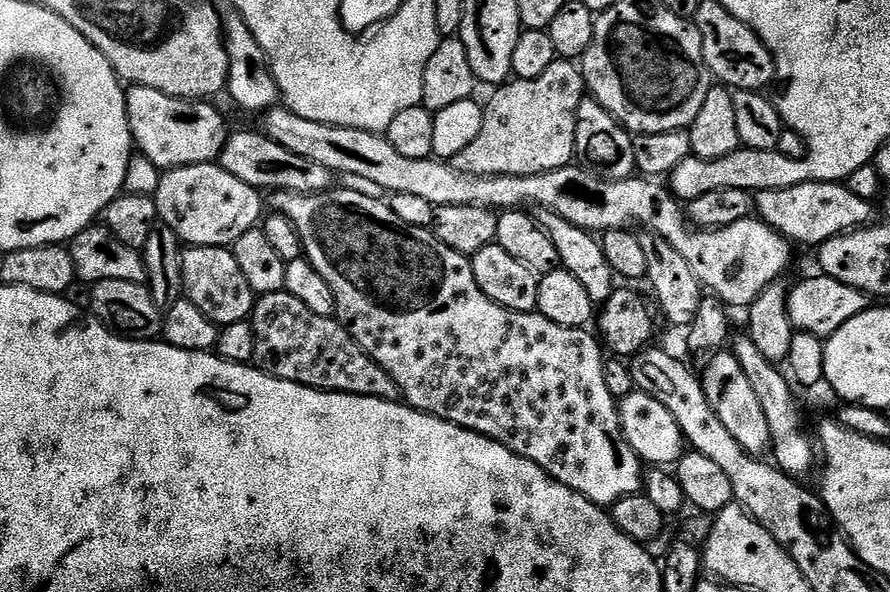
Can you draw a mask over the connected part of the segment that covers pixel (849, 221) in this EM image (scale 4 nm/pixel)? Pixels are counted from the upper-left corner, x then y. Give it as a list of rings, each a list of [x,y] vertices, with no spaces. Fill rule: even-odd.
[[[811,180],[782,190],[758,192],[754,196],[755,215],[796,246],[819,246],[830,238],[871,225],[874,220],[872,208],[869,201],[850,194],[850,190],[843,183],[831,180]]]

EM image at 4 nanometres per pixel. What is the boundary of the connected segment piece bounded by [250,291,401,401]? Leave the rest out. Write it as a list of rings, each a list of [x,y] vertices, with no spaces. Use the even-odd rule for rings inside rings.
[[[275,292],[266,294],[257,299],[252,307],[251,322],[254,326],[254,364],[267,376],[273,376],[279,380],[289,380],[295,384],[301,384],[307,388],[317,388],[319,392],[349,392],[351,396],[369,396],[370,398],[382,398],[383,400],[401,399],[400,387],[350,338],[350,334],[340,324],[340,321],[322,314],[314,314],[303,302],[298,302],[294,294],[289,292]]]

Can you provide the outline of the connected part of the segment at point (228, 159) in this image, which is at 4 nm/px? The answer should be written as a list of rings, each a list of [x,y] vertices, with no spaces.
[[[263,131],[236,132],[229,135],[218,161],[234,178],[246,182],[246,186],[254,186],[272,192],[293,192],[299,196],[319,194],[333,187],[334,173],[326,170],[326,166],[318,166],[318,162],[306,162],[306,158],[298,158],[298,154],[290,154],[286,146],[278,146]]]

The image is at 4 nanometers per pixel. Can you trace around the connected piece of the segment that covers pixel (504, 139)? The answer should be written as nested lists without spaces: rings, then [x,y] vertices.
[[[558,58],[538,78],[513,79],[497,87],[484,104],[482,130],[478,138],[450,162],[463,176],[529,176],[567,168],[576,154],[576,119],[578,106],[586,99],[584,74],[579,63]]]

